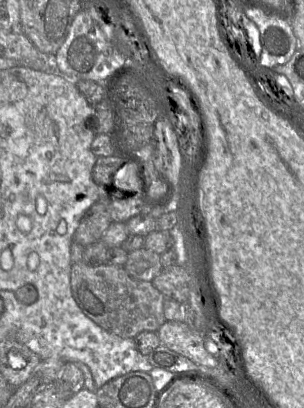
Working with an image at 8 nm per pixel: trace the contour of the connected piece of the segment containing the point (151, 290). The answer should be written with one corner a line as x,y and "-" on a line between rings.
82,261
73,263
70,286
73,298
83,313
102,329
121,338
135,338
142,331
157,332
166,322
164,295
151,281
132,278
124,266
109,263
92,266

